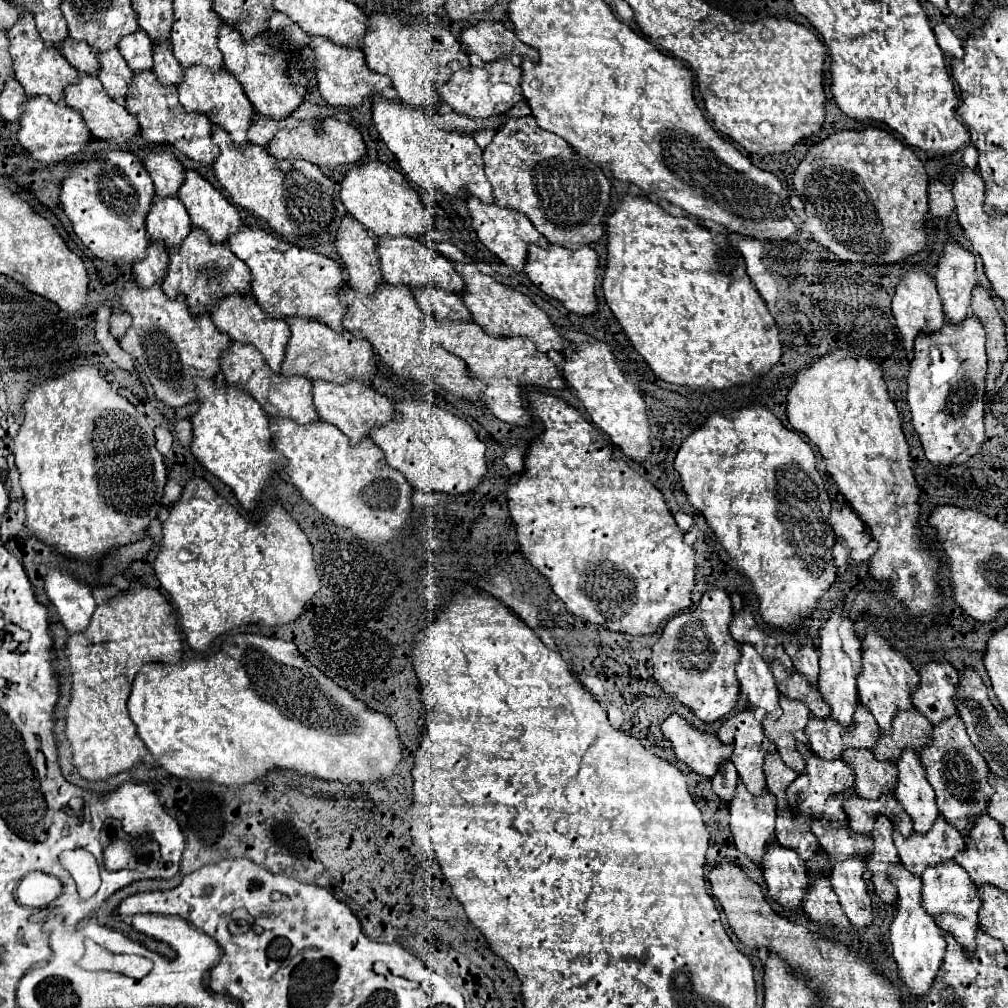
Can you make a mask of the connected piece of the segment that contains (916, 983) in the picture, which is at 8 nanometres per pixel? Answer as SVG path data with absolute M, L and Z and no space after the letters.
M901 863L891 865L889 879L897 887L897 913L891 923L891 945L893 945L893 959L899 969L901 981L907 985L909 993L917 999L923 999L929 995L929 989L939 973L939 967L945 957L945 939L941 935L941 929L935 927L935 921L925 909L921 907L921 879L911 875Z

